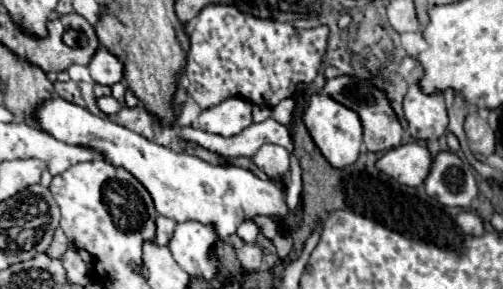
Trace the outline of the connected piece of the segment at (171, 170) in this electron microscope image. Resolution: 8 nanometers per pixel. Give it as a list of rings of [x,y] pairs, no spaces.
[[[61,97],[45,101],[37,109],[35,117],[39,127],[55,139],[103,153],[111,165],[123,167],[135,175],[135,179],[151,193],[157,213],[171,217],[173,221],[199,221],[203,225],[213,225],[219,239],[233,235],[243,221],[257,215],[277,217],[281,221],[281,229],[287,225],[287,221],[283,221],[283,217],[289,213],[285,203],[285,185],[279,187],[273,179],[263,181],[243,167],[211,165],[187,153],[175,153]]]

